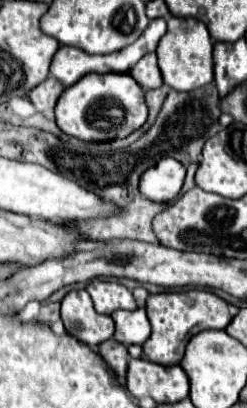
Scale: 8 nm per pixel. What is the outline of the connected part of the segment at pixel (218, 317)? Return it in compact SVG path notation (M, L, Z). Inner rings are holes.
M185 291L185 293L159 293L149 295L145 303L149 323L153 327L151 337L145 341L143 351L149 361L159 365L177 365L183 359L189 339L205 329L225 329L231 321L227 303L211 291Z

